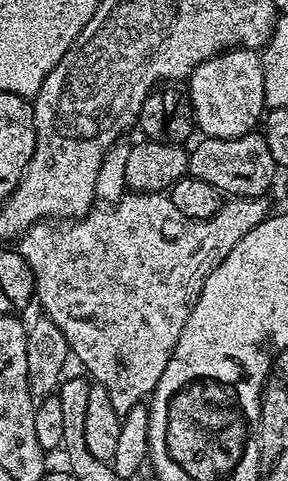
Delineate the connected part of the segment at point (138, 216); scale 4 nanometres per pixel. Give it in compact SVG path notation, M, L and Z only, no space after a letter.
M127 192L115 205L92 208L75 221L40 220L18 239L19 254L33 272L35 298L43 305L42 313L64 333L70 353L79 357L86 373L109 392L109 401L120 416L154 394L205 280L235 245L272 213L267 201L266 197L231 198L213 216L193 220L181 216L166 193Z

